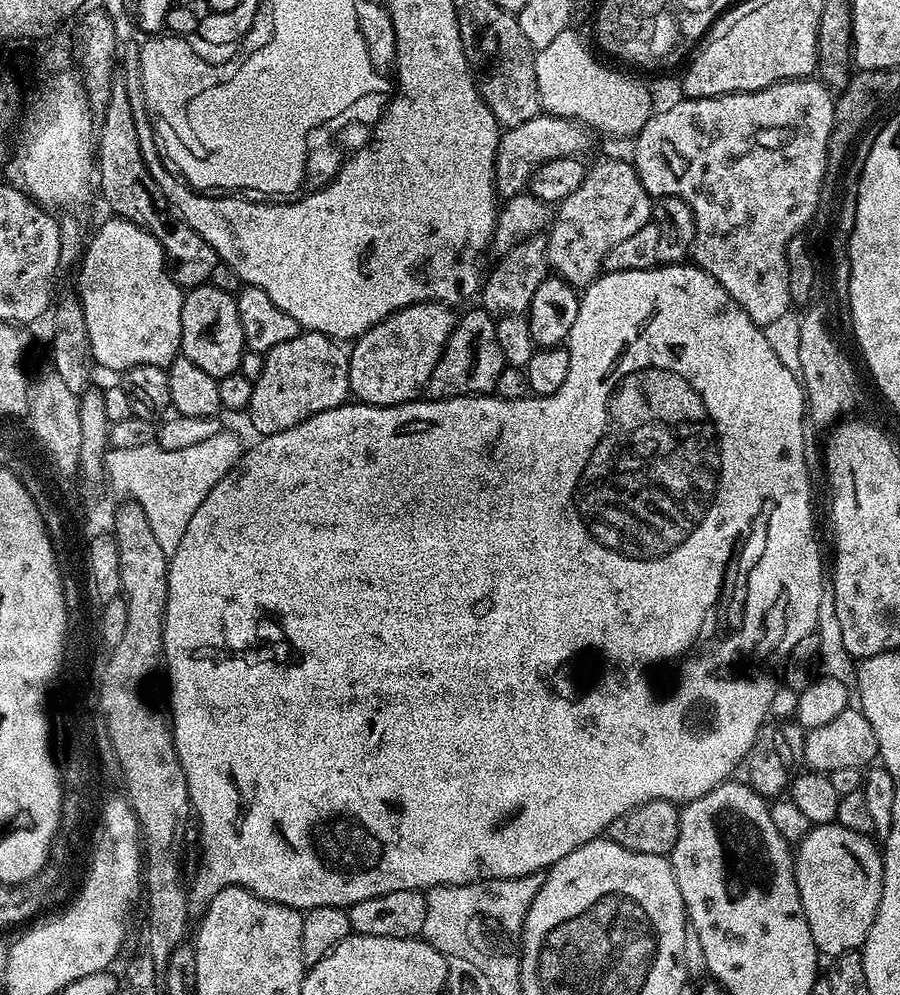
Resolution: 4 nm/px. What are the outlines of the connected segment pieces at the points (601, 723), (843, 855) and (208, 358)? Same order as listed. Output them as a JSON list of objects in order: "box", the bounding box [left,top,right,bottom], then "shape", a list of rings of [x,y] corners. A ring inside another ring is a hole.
[{"box":[162,262,826,910],"shape":[[[681,262],[681,263],[679,263],[679,264],[665,264],[665,265],[663,265],[663,266],[657,266],[657,267],[655,267],[655,268],[647,268],[647,269],[646,269],[646,270],[626,270],[626,271],[625,271],[625,272],[604,272],[604,273],[603,273],[603,274],[601,274],[601,275],[599,275],[599,276],[597,276],[597,277],[596,277],[596,279],[595,279],[595,280],[593,280],[593,281],[592,281],[592,283],[591,283],[591,284],[589,284],[589,285],[588,285],[588,287],[587,287],[587,288],[585,288],[585,289],[583,289],[583,292],[582,292],[582,295],[581,295],[581,296],[580,296],[580,297],[579,297],[579,304],[578,304],[578,306],[577,306],[577,308],[578,308],[578,314],[577,314],[577,317],[576,317],[576,319],[575,319],[575,321],[574,321],[574,326],[572,326],[572,327],[571,327],[571,328],[570,328],[570,332],[569,332],[569,334],[568,334],[568,336],[567,336],[567,339],[566,339],[566,340],[567,340],[567,343],[568,343],[568,345],[567,345],[567,349],[568,349],[568,357],[569,357],[569,358],[570,358],[570,370],[566,370],[566,382],[562,382],[562,386],[558,386],[558,390],[554,390],[554,394],[550,394],[550,395],[549,395],[549,396],[538,396],[538,395],[535,395],[535,394],[529,394],[529,395],[526,395],[526,396],[523,396],[523,398],[522,398],[522,399],[520,399],[520,400],[504,400],[504,399],[502,399],[502,397],[500,397],[500,396],[498,396],[498,395],[495,395],[495,394],[485,394],[485,395],[482,395],[482,396],[459,396],[459,397],[458,397],[458,398],[454,398],[454,399],[453,399],[453,400],[434,400],[434,399],[429,399],[429,400],[428,400],[428,401],[427,401],[427,403],[428,403],[428,404],[420,404],[420,403],[421,403],[421,402],[409,402],[409,403],[407,403],[407,404],[398,404],[398,405],[395,405],[395,406],[393,406],[393,407],[391,407],[391,408],[378,408],[378,407],[376,407],[376,405],[375,405],[375,404],[362,404],[362,403],[359,403],[359,402],[345,402],[345,403],[343,403],[343,404],[341,404],[341,405],[340,405],[340,407],[338,407],[338,408],[335,408],[335,409],[334,409],[334,410],[326,410],[326,411],[325,411],[325,412],[319,412],[319,413],[318,413],[318,414],[314,414],[314,415],[313,415],[313,416],[311,416],[311,417],[310,417],[310,418],[306,418],[306,419],[305,419],[305,420],[303,420],[303,421],[302,421],[302,422],[301,422],[301,423],[300,423],[300,424],[299,424],[299,425],[298,425],[298,426],[294,426],[294,427],[293,427],[293,428],[291,428],[291,429],[290,429],[290,430],[282,430],[282,431],[281,431],[281,432],[279,432],[279,433],[278,433],[278,434],[274,434],[274,435],[273,435],[273,436],[266,436],[266,437],[263,437],[263,438],[260,438],[260,439],[257,439],[257,441],[258,441],[258,442],[257,442],[257,444],[256,444],[256,445],[254,445],[254,446],[253,446],[253,448],[252,448],[252,449],[250,449],[250,450],[249,450],[249,452],[248,452],[248,449],[247,449],[247,451],[245,451],[245,452],[244,452],[244,453],[243,453],[243,455],[241,455],[241,457],[240,457],[240,461],[239,461],[239,462],[237,462],[237,463],[236,463],[236,465],[234,465],[234,467],[232,467],[232,469],[231,469],[231,470],[230,470],[230,471],[229,471],[229,472],[228,472],[228,473],[227,473],[227,474],[226,474],[226,475],[225,475],[225,476],[223,476],[223,477],[222,477],[222,479],[221,479],[221,480],[219,480],[219,481],[218,481],[218,482],[217,482],[217,483],[216,483],[216,485],[215,485],[215,486],[214,486],[214,490],[210,490],[210,494],[209,494],[209,495],[208,495],[208,497],[207,497],[207,498],[206,498],[206,502],[202,502],[202,506],[198,506],[198,510],[194,510],[194,518],[190,518],[190,526],[186,526],[186,534],[182,534],[182,542],[178,542],[178,550],[174,550],[174,554],[173,554],[173,555],[172,555],[172,556],[171,556],[171,557],[170,557],[170,559],[169,559],[169,562],[168,562],[168,601],[167,601],[167,602],[166,602],[166,610],[165,610],[165,611],[164,611],[164,655],[163,655],[163,657],[162,657],[162,660],[163,660],[163,663],[164,663],[164,664],[165,664],[165,665],[166,665],[166,668],[167,668],[167,664],[168,664],[168,688],[169,688],[169,690],[170,690],[170,691],[172,691],[172,716],[171,716],[171,715],[170,715],[170,727],[171,727],[171,730],[172,730],[172,739],[173,739],[173,740],[175,740],[175,741],[176,741],[176,753],[177,753],[177,754],[178,754],[178,758],[179,758],[179,759],[180,759],[180,765],[181,765],[181,766],[182,766],[182,770],[183,770],[183,771],[184,771],[184,773],[185,773],[185,774],[186,774],[186,782],[187,782],[187,783],[188,783],[188,802],[189,802],[189,805],[190,805],[190,808],[191,808],[191,811],[192,811],[192,812],[193,812],[193,813],[194,813],[194,820],[195,820],[195,823],[196,823],[196,820],[197,820],[197,822],[198,822],[198,823],[200,823],[200,869],[198,869],[198,870],[197,870],[197,872],[196,872],[196,881],[194,881],[194,882],[193,882],[193,884],[190,884],[190,900],[191,900],[191,903],[192,903],[192,904],[193,904],[193,905],[196,905],[196,904],[200,904],[200,905],[199,905],[199,906],[204,906],[204,905],[207,905],[207,903],[208,903],[208,901],[209,901],[209,900],[211,900],[211,899],[212,899],[212,897],[213,897],[213,896],[215,896],[215,895],[216,895],[216,893],[218,893],[218,892],[220,892],[220,891],[221,891],[221,890],[222,890],[222,889],[223,889],[223,888],[235,888],[235,887],[237,887],[237,886],[239,886],[239,887],[241,887],[241,888],[245,888],[245,889],[246,889],[246,890],[250,890],[250,891],[251,891],[251,892],[252,892],[252,893],[254,893],[254,894],[255,894],[255,895],[256,895],[256,896],[261,896],[261,898],[262,898],[262,899],[263,899],[263,900],[269,900],[269,901],[270,901],[270,902],[278,902],[278,903],[279,903],[279,904],[285,904],[285,905],[286,905],[286,906],[290,906],[290,907],[291,907],[291,908],[299,908],[299,909],[301,909],[301,910],[307,910],[307,909],[310,909],[310,908],[321,908],[321,907],[322,907],[322,906],[334,906],[334,907],[335,907],[335,908],[342,908],[342,909],[345,909],[345,910],[346,910],[346,909],[348,909],[348,907],[350,907],[350,905],[351,905],[351,904],[353,904],[353,903],[354,903],[354,902],[363,902],[363,901],[364,901],[364,899],[366,899],[366,898],[378,898],[378,894],[390,894],[390,893],[391,893],[391,892],[393,892],[393,891],[394,891],[394,890],[427,890],[427,889],[429,889],[429,888],[437,888],[437,887],[438,887],[438,886],[439,886],[439,885],[440,885],[440,884],[474,884],[474,883],[477,883],[477,882],[487,882],[487,881],[490,881],[490,880],[513,880],[513,879],[514,879],[514,878],[518,878],[518,877],[519,877],[519,876],[525,876],[525,875],[526,875],[526,874],[530,874],[530,873],[531,873],[531,872],[544,872],[544,871],[545,871],[545,870],[547,870],[547,869],[549,869],[549,868],[551,868],[551,867],[552,867],[552,865],[553,865],[553,864],[557,864],[557,863],[558,863],[558,862],[559,862],[559,860],[561,860],[561,859],[562,859],[562,858],[566,858],[566,854],[570,854],[570,850],[574,850],[574,849],[575,849],[575,848],[577,848],[577,847],[578,847],[578,846],[582,846],[582,845],[583,845],[583,844],[585,844],[585,843],[586,843],[586,842],[590,842],[590,841],[591,841],[591,840],[595,840],[595,839],[597,839],[597,838],[600,838],[600,837],[603,837],[603,836],[604,836],[604,835],[605,835],[605,833],[607,833],[607,831],[608,831],[608,827],[609,827],[609,826],[610,826],[610,822],[614,822],[614,818],[618,818],[618,814],[626,814],[626,810],[634,810],[634,806],[642,806],[642,805],[643,805],[643,804],[645,804],[645,803],[646,803],[646,802],[654,802],[654,801],[655,801],[655,800],[670,800],[670,801],[673,801],[673,802],[687,802],[687,801],[689,801],[689,800],[697,800],[697,799],[698,799],[698,798],[702,798],[702,797],[703,797],[703,796],[705,796],[705,794],[706,794],[706,793],[708,793],[708,792],[709,792],[709,791],[710,791],[710,790],[714,790],[714,789],[715,789],[715,788],[716,788],[716,787],[718,787],[718,786],[719,786],[719,784],[722,784],[722,783],[725,783],[725,781],[727,781],[727,780],[728,780],[728,779],[729,779],[729,777],[731,777],[731,776],[728,776],[728,775],[730,775],[730,774],[731,774],[731,772],[732,772],[732,771],[734,771],[734,770],[735,770],[735,768],[736,768],[736,767],[738,767],[738,766],[739,766],[739,764],[740,764],[740,767],[741,767],[741,765],[743,765],[743,764],[744,764],[744,763],[745,763],[745,760],[746,760],[746,757],[747,757],[747,755],[748,755],[748,753],[749,753],[749,752],[751,752],[751,751],[752,751],[752,743],[754,743],[754,742],[755,742],[755,741],[756,741],[756,736],[757,736],[757,734],[759,734],[759,732],[760,732],[760,730],[761,730],[761,728],[763,728],[763,727],[765,727],[765,724],[766,724],[766,719],[765,719],[765,720],[764,720],[764,716],[765,716],[765,717],[767,717],[767,716],[768,716],[768,715],[769,715],[769,708],[770,708],[770,706],[771,706],[771,699],[772,699],[772,698],[773,698],[773,697],[774,697],[774,692],[775,692],[775,690],[776,690],[776,688],[777,688],[777,687],[778,687],[778,669],[779,669],[779,668],[780,668],[780,667],[781,667],[781,665],[783,665],[783,662],[784,662],[784,660],[785,660],[785,658],[787,658],[787,657],[788,657],[788,656],[789,656],[789,655],[790,655],[790,653],[791,653],[791,652],[792,652],[792,651],[794,651],[794,649],[796,649],[796,647],[797,647],[797,646],[799,646],[799,645],[800,645],[800,644],[802,644],[802,643],[805,643],[805,641],[807,641],[807,640],[808,640],[808,639],[809,639],[809,637],[811,637],[811,636],[812,636],[812,635],[813,635],[813,633],[815,633],[815,632],[816,632],[816,623],[817,623],[817,622],[818,622],[818,606],[819,606],[819,603],[820,603],[820,602],[822,602],[822,598],[823,598],[823,597],[824,597],[824,595],[825,595],[825,594],[826,594],[826,572],[825,572],[825,569],[824,569],[824,572],[823,572],[823,570],[822,570],[822,569],[820,569],[820,568],[816,568],[816,567],[818,567],[818,566],[819,566],[819,564],[820,564],[820,548],[819,548],[819,546],[818,546],[818,545],[816,545],[816,528],[815,528],[815,526],[814,526],[814,525],[812,525],[812,509],[814,509],[814,503],[813,503],[813,501],[812,501],[812,481],[811,481],[811,479],[809,479],[809,478],[810,478],[810,476],[809,476],[809,474],[810,474],[810,460],[809,460],[809,459],[808,459],[808,458],[806,458],[806,457],[804,457],[804,456],[803,456],[803,438],[802,438],[802,434],[801,434],[801,432],[800,432],[800,410],[801,410],[801,408],[802,408],[802,406],[803,406],[803,405],[804,405],[804,403],[805,403],[805,401],[804,401],[804,390],[803,390],[803,389],[801,389],[801,388],[800,388],[800,383],[799,383],[799,382],[797,382],[797,380],[795,380],[795,379],[794,379],[794,377],[793,377],[793,375],[792,375],[792,374],[791,374],[791,372],[790,372],[790,370],[786,370],[786,366],[782,366],[782,362],[781,362],[781,361],[780,361],[780,360],[779,360],[779,358],[778,358],[778,357],[776,357],[776,356],[775,356],[775,354],[774,354],[774,350],[770,350],[770,342],[766,342],[766,338],[765,338],[765,337],[764,337],[764,329],[763,329],[763,327],[761,327],[761,325],[758,325],[758,324],[755,324],[755,322],[753,322],[753,321],[752,321],[752,319],[751,319],[751,318],[750,318],[750,317],[749,317],[749,316],[748,316],[748,315],[747,315],[747,314],[746,314],[746,310],[742,310],[742,306],[738,306],[738,302],[734,302],[734,298],[730,298],[730,294],[726,294],[726,290],[722,290],[722,286],[721,286],[721,285],[720,285],[720,283],[719,283],[719,282],[717,282],[717,280],[715,280],[715,279],[714,279],[714,277],[713,277],[713,276],[711,276],[711,275],[710,275],[710,274],[706,274],[706,273],[705,273],[705,272],[704,272],[704,271],[703,271],[703,270],[702,270],[702,269],[700,269],[700,268],[698,268],[698,267],[695,267],[695,266],[693,266],[693,265],[692,265],[692,264],[691,264],[691,263],[688,263],[688,262]]]},{"box":[794,824,884,958],"shape":[[[817,824],[794,848],[796,885],[802,910],[806,914],[817,953],[824,955],[825,952],[828,958],[863,949],[870,926],[874,922],[874,914],[878,914],[878,902],[882,898],[884,885],[884,872],[878,872],[876,860],[868,874],[862,872],[862,868],[842,848],[840,840],[841,824]]]},{"box":[180,282,245,380],"shape":[[[211,282],[200,284],[184,292],[182,302],[182,338],[180,350],[183,359],[206,370],[216,380],[226,374],[240,371],[242,354],[245,352],[242,322],[238,322],[236,296],[226,290],[218,290]]]}]

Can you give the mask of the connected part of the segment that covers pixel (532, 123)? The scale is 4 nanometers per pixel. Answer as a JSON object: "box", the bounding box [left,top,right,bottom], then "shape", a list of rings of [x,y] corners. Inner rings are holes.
{"box":[493,114,592,201],"shape":[[[541,114],[521,126],[505,129],[493,153],[493,187],[495,195],[506,201],[525,191],[540,165],[561,157],[581,155],[592,138],[591,131],[576,120]]]}

